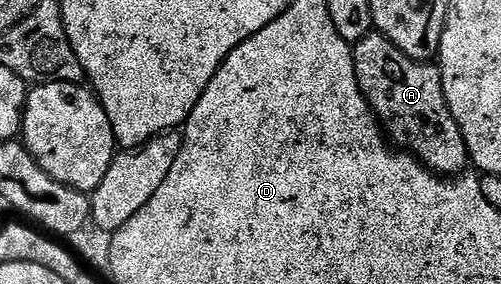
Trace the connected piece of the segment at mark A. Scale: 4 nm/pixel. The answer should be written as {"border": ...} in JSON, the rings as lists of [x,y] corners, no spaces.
{"border":[[[379,32],[368,33],[360,42],[355,43],[352,55],[360,91],[371,106],[376,121],[380,123],[385,135],[397,147],[415,154],[416,159],[437,176],[459,176],[465,173],[470,166],[466,140],[450,112],[448,101],[444,98],[439,65],[432,62],[415,62]]]}

